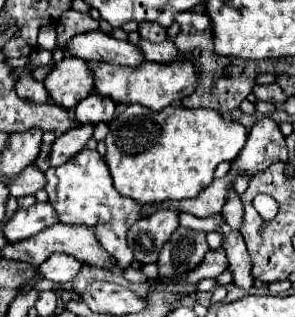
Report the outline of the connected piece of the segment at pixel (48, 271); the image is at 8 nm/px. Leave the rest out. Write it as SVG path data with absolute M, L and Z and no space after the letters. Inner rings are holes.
M58 253L58 255L50 255L40 267L38 273L44 279L50 279L54 283L68 283L74 279L74 275L78 273L78 269L82 267L82 263L66 253Z

